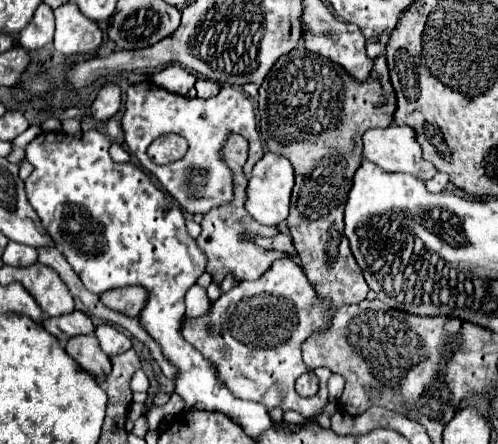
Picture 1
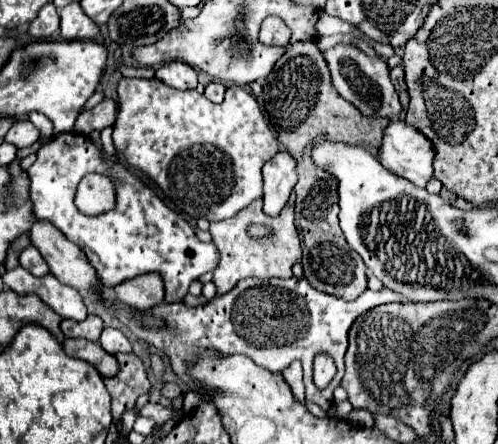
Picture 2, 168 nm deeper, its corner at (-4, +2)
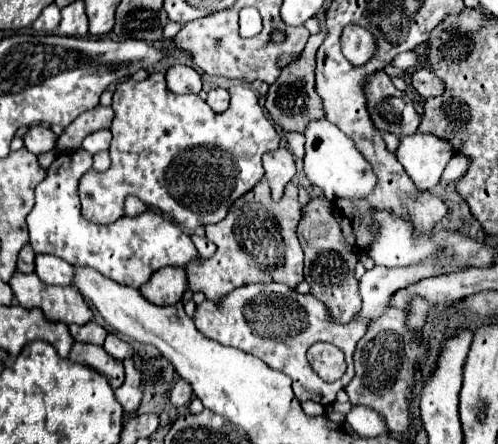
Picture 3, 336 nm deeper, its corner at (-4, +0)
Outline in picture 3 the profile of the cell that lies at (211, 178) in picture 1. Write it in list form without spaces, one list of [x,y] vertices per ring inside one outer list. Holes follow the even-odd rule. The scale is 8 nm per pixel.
[[[151,73],[145,81],[121,81],[117,83],[117,89],[113,93],[113,123],[111,123],[111,133],[113,133],[113,141],[111,141],[111,167],[107,171],[89,171],[83,179],[81,179],[81,187],[79,187],[79,195],[81,195],[81,205],[83,205],[83,217],[93,221],[93,223],[113,223],[117,219],[121,219],[125,215],[125,197],[135,195],[139,197],[145,205],[159,209],[163,213],[167,213],[175,223],[179,223],[185,229],[195,229],[199,225],[211,225],[211,223],[219,223],[221,219],[225,219],[229,207],[233,205],[233,201],[237,201],[241,195],[245,195],[245,191],[249,191],[249,187],[255,187],[261,179],[263,179],[263,165],[261,165],[261,155],[265,151],[273,151],[279,147],[279,135],[275,131],[275,127],[269,123],[269,119],[265,117],[259,99],[255,95],[255,91],[251,91],[249,87],[243,85],[235,85],[229,89],[231,95],[231,103],[229,109],[225,113],[213,113],[213,109],[199,97],[199,95],[177,95],[173,91],[167,89],[165,85],[165,75],[163,73]]]

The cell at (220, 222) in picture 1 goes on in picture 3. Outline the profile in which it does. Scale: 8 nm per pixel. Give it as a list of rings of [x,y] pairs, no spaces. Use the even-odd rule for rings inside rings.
[[[265,179],[247,191],[233,207],[229,215],[205,227],[205,237],[217,245],[213,257],[203,261],[191,261],[187,267],[191,293],[201,291],[209,301],[221,303],[221,299],[249,283],[285,283],[297,287],[303,281],[303,251],[297,239],[299,203],[295,183],[285,187],[281,201],[273,201]]]

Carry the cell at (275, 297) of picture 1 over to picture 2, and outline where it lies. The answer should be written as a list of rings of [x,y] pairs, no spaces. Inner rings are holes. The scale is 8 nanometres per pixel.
[[[291,277],[291,279],[243,279],[237,287],[233,287],[225,295],[217,295],[211,303],[203,307],[189,307],[181,305],[157,305],[147,311],[137,311],[107,291],[93,293],[95,303],[103,305],[111,317],[119,319],[131,333],[135,333],[145,343],[153,345],[155,349],[163,351],[169,359],[173,373],[185,383],[187,389],[195,389],[195,381],[189,375],[193,361],[197,361],[207,351],[217,351],[219,355],[247,355],[255,365],[269,369],[271,373],[283,371],[291,361],[301,361],[303,365],[303,383],[305,383],[305,399],[317,403],[323,411],[329,411],[333,389],[343,379],[343,355],[347,351],[347,331],[349,325],[371,307],[405,301],[401,295],[381,289],[381,291],[365,291],[355,301],[345,301],[329,293],[321,293],[309,285],[305,277]],[[139,317],[155,317],[163,321],[163,327],[149,329],[139,323]],[[237,321],[237,331],[235,331]],[[319,353],[327,353],[333,357],[337,365],[337,375],[333,381],[319,391],[313,385],[313,359]]]

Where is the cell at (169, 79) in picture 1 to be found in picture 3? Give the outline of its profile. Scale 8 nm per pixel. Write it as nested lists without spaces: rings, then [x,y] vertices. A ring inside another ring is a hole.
[[[173,65],[167,71],[167,87],[173,93],[199,93],[201,77],[189,65]]]

